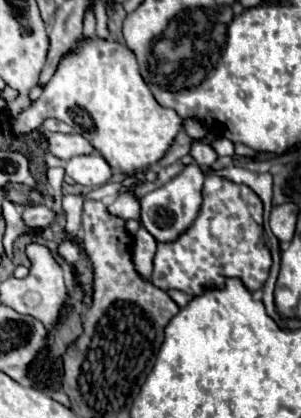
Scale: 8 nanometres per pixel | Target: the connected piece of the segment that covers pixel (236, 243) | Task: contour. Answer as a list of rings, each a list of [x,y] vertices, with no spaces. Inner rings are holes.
[[[207,176],[203,184],[203,206],[197,222],[173,244],[157,244],[157,252],[153,258],[153,274],[151,282],[161,290],[181,290],[191,296],[201,296],[207,290],[221,290],[223,278],[239,278],[249,292],[259,290],[271,268],[271,254],[263,240],[263,206],[257,194],[249,190],[249,186],[237,186],[233,182],[225,182],[217,176]]]

